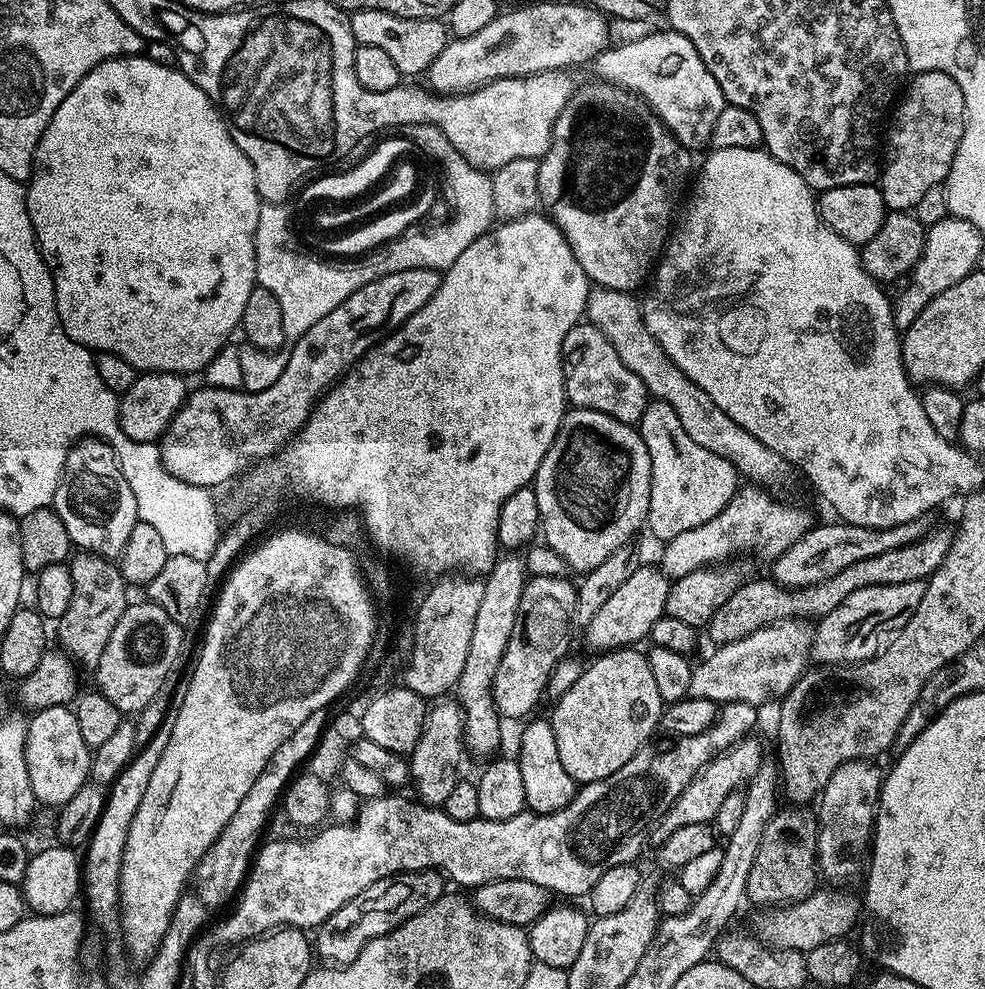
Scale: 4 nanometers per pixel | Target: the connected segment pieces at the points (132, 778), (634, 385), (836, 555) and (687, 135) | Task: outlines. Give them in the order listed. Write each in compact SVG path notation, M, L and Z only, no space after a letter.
M172 720L168 724L162 722L157 732L133 756L132 761L119 772L106 792L104 809L98 818L96 828L88 838L86 851L82 856L82 900L85 900L86 912L96 912L96 916L112 916L112 880L120 880L120 863L126 846L126 838L130 834L130 822L134 822L134 814L142 803L142 796L146 794L146 786L150 777L154 775L154 768L158 766L158 758L162 758L162 750L170 742L170 730L174 730Z
M587 322L574 325L570 334L566 334L566 338L562 342L562 366L564 367L564 394L567 403L572 408L598 410L610 418L618 418L618 422L623 424L639 425L644 408L650 402L648 391L642 378L638 378L638 374L630 371L626 362L622 362L622 358L618 358L618 350L614 350L614 346L610 346L610 342L606 338L606 334L602 334L602 330L598 330L593 324Z
M919 516L910 522L902 522L898 526L889 528L835 523L817 523L809 528L806 535L798 538L798 542L794 542L794 546L790 546L782 555L771 561L771 579L784 588L814 586L818 582L826 582L826 578L834 578L834 574L838 574L838 570L846 570L846 566L854 566L854 562L862 562L862 558L874 558L874 554L886 554L886 550L898 550L898 546L918 542L928 533L930 527L928 516Z
M652 30L637 41L620 42L615 46L596 55L594 67L600 75L597 77L640 97L683 147L697 150L707 145L726 101L714 74L706 70L706 62L702 62L698 50L694 50L694 42L671 30Z

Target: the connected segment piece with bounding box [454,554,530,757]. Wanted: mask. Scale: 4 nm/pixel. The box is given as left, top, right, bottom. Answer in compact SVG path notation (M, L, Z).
M520 554L501 555L483 577L482 602L474 617L470 650L466 654L462 678L458 678L454 689L455 699L464 712L463 747L476 756L491 757L491 752L500 744L502 717L496 711L492 698L494 674L498 674L502 654L506 654L506 642L510 642L510 634L514 634L514 622L518 622L518 602L522 602L522 590L529 579L524 557Z

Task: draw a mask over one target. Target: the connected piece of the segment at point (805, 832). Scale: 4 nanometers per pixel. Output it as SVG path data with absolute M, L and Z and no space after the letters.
M796 808L792 812L777 811L764 825L754 866L746 878L746 897L759 906L787 906L811 896L817 891L816 817L811 811Z

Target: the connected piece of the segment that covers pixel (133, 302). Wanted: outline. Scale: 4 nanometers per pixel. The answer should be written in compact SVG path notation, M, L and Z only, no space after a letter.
M146 54L116 56L102 62L94 66L94 70L90 70L90 74L86 74L74 90L70 90L70 94L66 94L38 142L26 191L36 247L43 254L56 287L58 318L74 342L97 353L118 354L118 358L126 358L126 362L144 372L181 374L204 370L229 343L228 335L241 327L246 300L257 286L255 232L262 205L256 167L250 158L246 158L238 142L234 142L232 133L233 129L216 101L208 97L185 72L171 64L154 62Z

